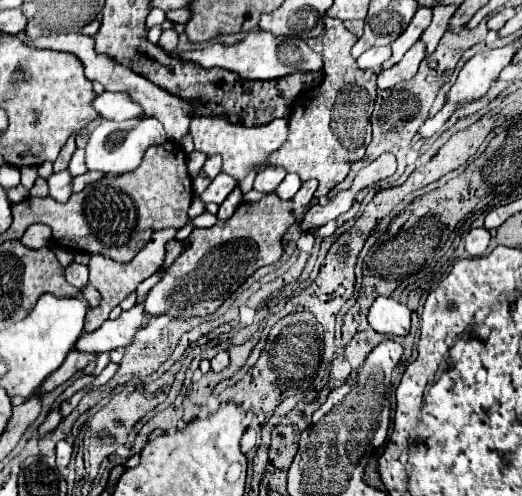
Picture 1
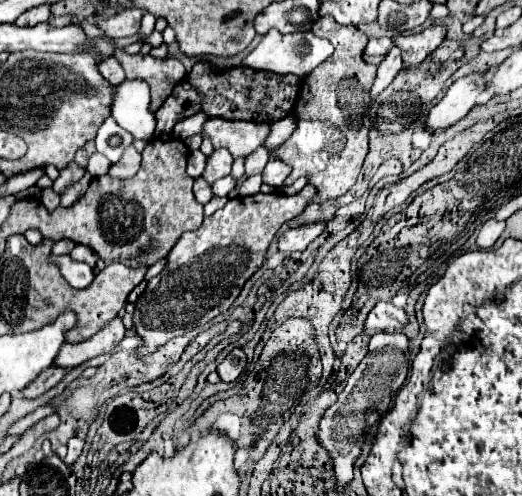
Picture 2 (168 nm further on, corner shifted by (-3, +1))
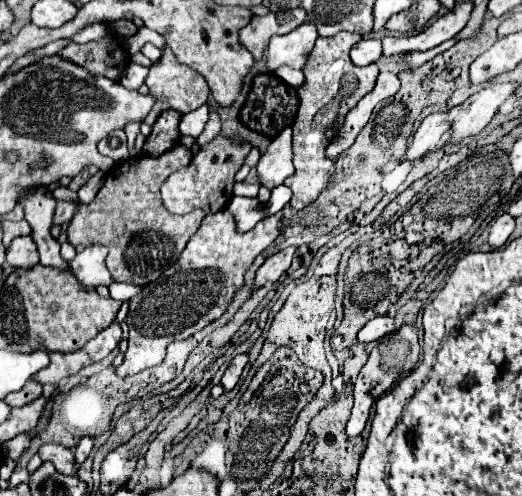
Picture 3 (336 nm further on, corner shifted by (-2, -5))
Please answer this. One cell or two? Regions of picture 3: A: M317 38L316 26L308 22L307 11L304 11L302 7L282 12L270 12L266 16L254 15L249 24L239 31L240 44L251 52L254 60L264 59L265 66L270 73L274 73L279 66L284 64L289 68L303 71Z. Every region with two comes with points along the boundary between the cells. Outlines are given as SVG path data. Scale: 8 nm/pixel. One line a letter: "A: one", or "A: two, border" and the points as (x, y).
A: two, border (307, 22), (301, 23), (286, 33), (273, 35), (269, 39), (263, 53), (264, 58)

